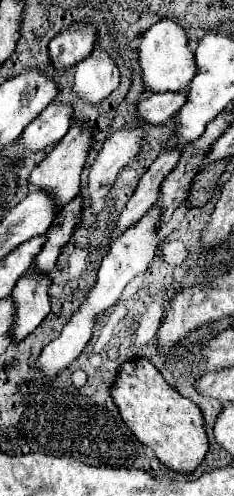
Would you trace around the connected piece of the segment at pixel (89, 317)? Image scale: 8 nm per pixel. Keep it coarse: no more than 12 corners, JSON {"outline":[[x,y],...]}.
{"outline":[[150,209],[104,255],[86,301],[42,349],[52,379],[92,337],[96,319],[156,255],[160,209]]}

